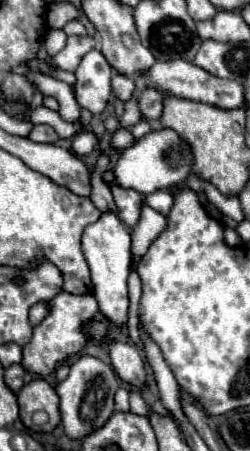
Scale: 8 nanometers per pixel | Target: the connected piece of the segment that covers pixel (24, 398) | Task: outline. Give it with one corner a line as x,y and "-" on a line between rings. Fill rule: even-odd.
34,379
28,385
24,385
16,393
16,399
18,399
18,405
20,405
21,422
26,428
50,433
60,423
58,395
44,379
-
36,411
46,411
48,413
48,423
46,425
36,427
32,423
32,413
36,413

